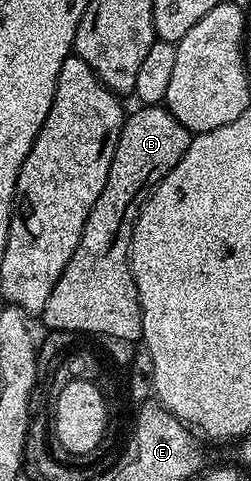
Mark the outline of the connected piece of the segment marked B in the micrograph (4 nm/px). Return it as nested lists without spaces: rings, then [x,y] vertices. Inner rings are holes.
[[[141,106],[138,109],[138,112],[130,111],[125,117],[103,194],[95,198],[95,206],[91,206],[91,214],[87,214],[83,234],[79,238],[79,246],[75,246],[71,262],[67,262],[63,274],[59,274],[59,282],[55,282],[51,298],[47,298],[47,306],[39,314],[39,320],[46,324],[46,329],[70,334],[90,332],[93,336],[110,340],[141,340],[143,314],[135,278],[129,268],[129,243],[133,241],[133,227],[137,215],[141,213],[141,205],[149,199],[158,182],[179,162],[179,158],[183,158],[191,133],[164,106]]]

